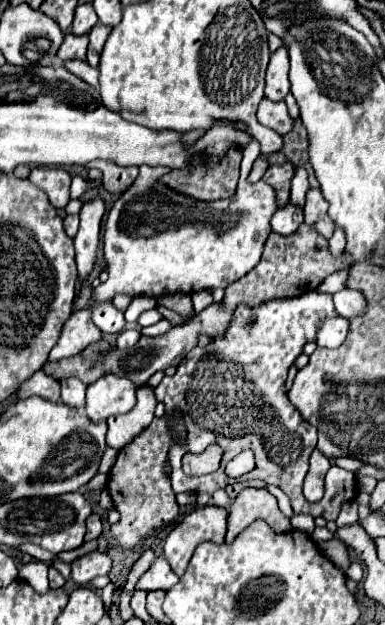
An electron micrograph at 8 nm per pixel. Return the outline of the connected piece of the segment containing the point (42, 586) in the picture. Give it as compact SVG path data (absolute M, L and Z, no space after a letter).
M30 561L26 565L22 565L18 569L18 577L22 581L26 581L30 587L34 587L38 593L46 593L48 591L48 565L40 563L40 561Z

